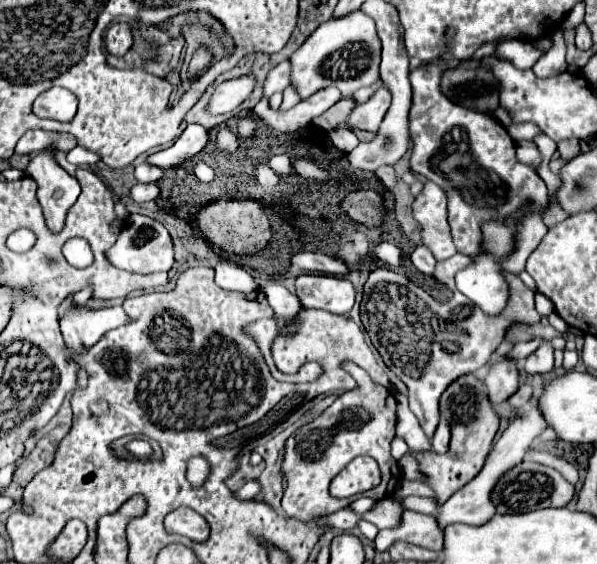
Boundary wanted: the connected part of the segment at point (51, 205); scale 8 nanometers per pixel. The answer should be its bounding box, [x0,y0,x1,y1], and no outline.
[25,148,79,232]

